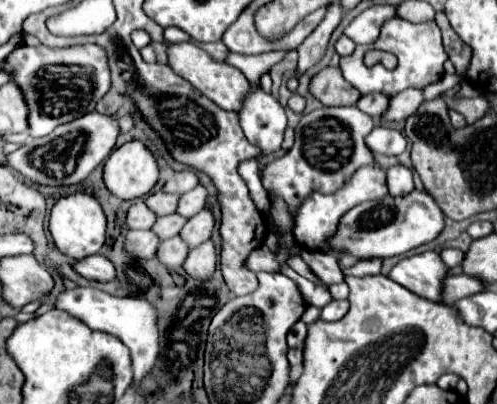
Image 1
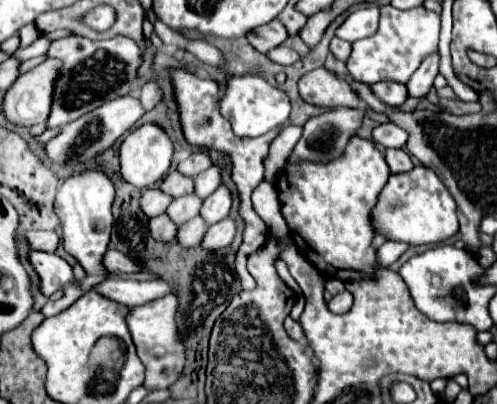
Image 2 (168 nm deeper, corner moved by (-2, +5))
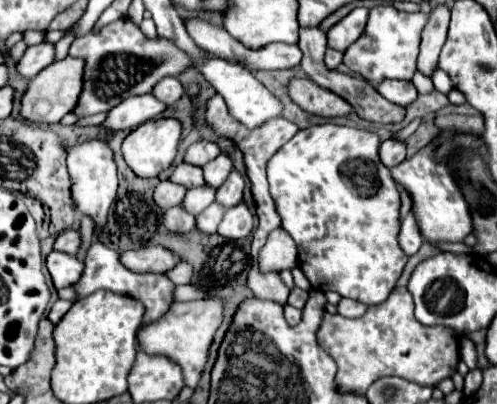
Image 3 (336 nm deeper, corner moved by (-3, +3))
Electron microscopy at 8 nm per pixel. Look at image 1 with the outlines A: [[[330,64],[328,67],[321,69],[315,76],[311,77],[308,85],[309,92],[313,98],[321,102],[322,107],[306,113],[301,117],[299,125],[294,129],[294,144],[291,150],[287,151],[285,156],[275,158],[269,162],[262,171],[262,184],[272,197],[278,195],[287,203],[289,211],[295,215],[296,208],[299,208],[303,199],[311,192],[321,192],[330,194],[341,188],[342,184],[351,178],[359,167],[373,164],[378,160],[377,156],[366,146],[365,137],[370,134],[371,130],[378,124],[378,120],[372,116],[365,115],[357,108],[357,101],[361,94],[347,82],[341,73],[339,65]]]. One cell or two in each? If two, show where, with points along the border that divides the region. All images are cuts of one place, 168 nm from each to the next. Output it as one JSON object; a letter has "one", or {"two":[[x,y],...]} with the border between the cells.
{"A":{"two":[[355,105],[338,106],[322,106]]}}

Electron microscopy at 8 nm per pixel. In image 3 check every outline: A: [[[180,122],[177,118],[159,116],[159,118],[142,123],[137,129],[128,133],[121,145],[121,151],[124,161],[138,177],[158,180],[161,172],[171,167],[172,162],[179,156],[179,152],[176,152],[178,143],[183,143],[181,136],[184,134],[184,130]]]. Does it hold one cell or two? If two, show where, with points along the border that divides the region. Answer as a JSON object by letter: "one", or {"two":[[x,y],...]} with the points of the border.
{"A":"one"}

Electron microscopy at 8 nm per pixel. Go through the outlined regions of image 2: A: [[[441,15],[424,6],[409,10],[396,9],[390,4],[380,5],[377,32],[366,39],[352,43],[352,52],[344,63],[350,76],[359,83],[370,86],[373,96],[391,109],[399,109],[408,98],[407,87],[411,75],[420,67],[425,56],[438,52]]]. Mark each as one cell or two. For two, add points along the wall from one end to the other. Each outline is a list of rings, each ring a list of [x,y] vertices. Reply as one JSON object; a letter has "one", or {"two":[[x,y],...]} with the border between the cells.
{"A":{"two":[[404,84],[394,80],[381,80],[370,86]]}}

